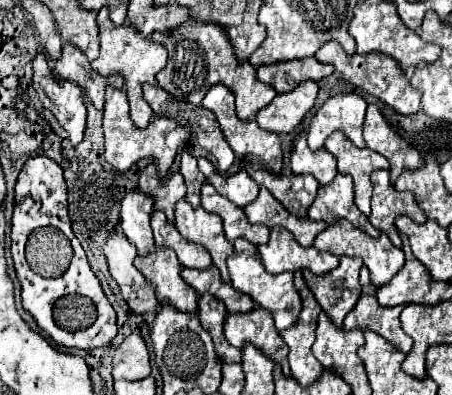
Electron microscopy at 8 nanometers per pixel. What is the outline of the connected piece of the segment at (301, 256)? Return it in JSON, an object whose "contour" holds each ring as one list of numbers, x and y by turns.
{"contour":[[273,227,267,245,259,245,259,255,265,271,271,275,283,271,299,271,309,269,315,275,323,275,339,267,339,259,335,255,321,255,313,247,299,247,293,235,283,227]]}

